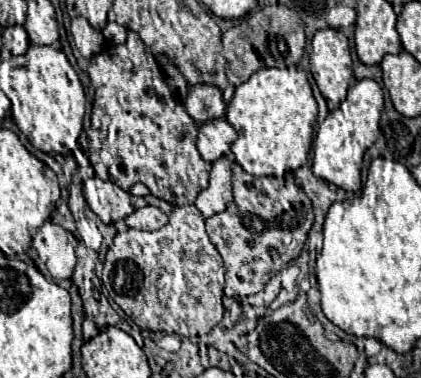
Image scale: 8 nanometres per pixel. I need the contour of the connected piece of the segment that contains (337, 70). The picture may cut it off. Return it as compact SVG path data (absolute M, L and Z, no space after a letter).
M321 29L311 43L311 73L325 99L339 105L353 79L347 37L337 29Z

